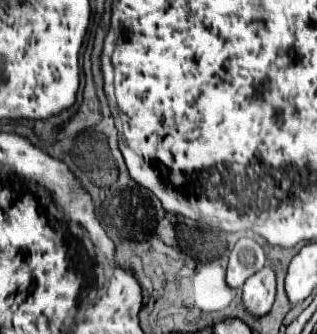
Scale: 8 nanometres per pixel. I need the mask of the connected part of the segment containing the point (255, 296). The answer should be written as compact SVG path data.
M265 267L257 271L253 277L249 277L243 285L243 303L249 313L253 315L265 315L275 299L277 291L277 277L273 273L273 267Z

